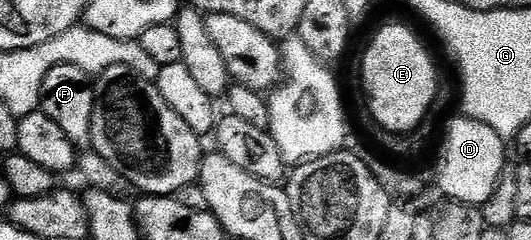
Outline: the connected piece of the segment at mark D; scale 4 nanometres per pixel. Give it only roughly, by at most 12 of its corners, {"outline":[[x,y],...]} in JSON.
{"outline":[[457,115],[436,160],[440,196],[482,206],[505,137]]}

